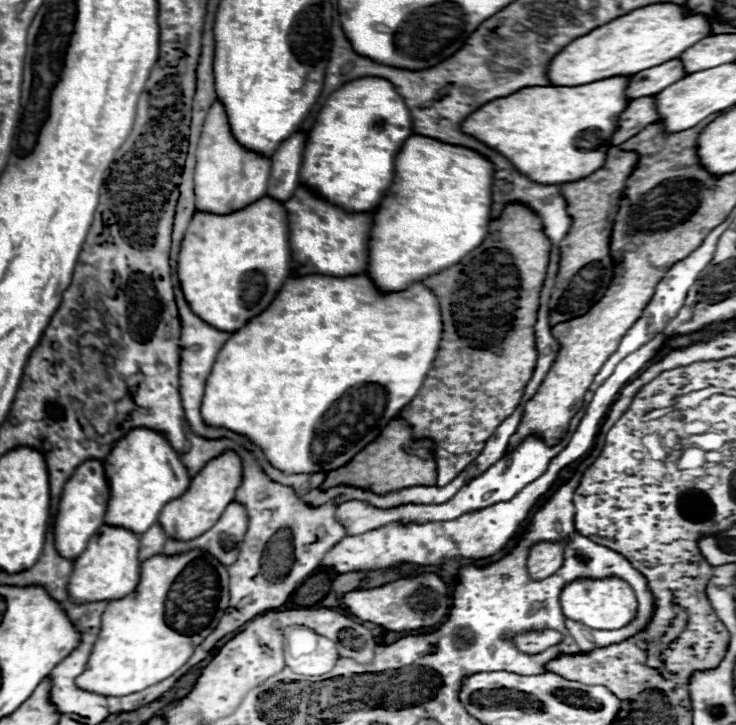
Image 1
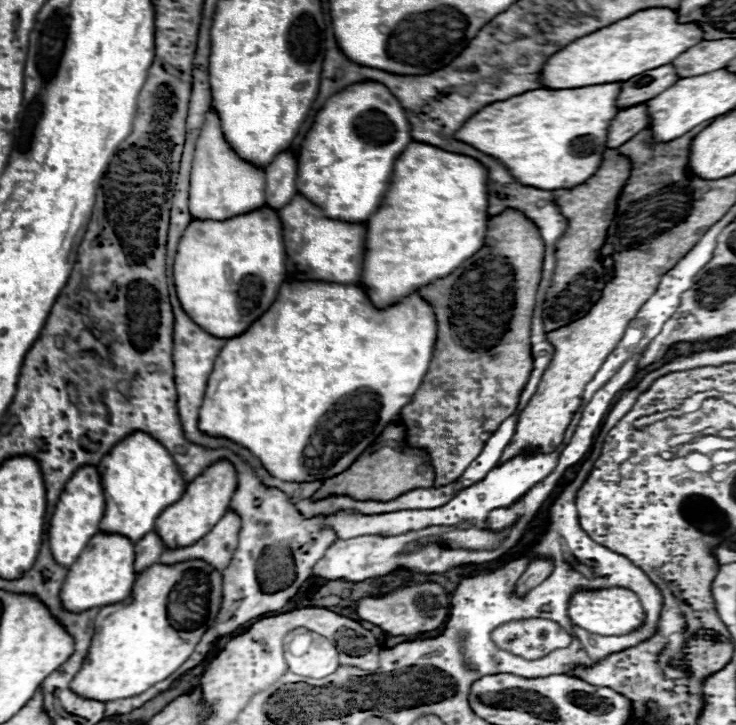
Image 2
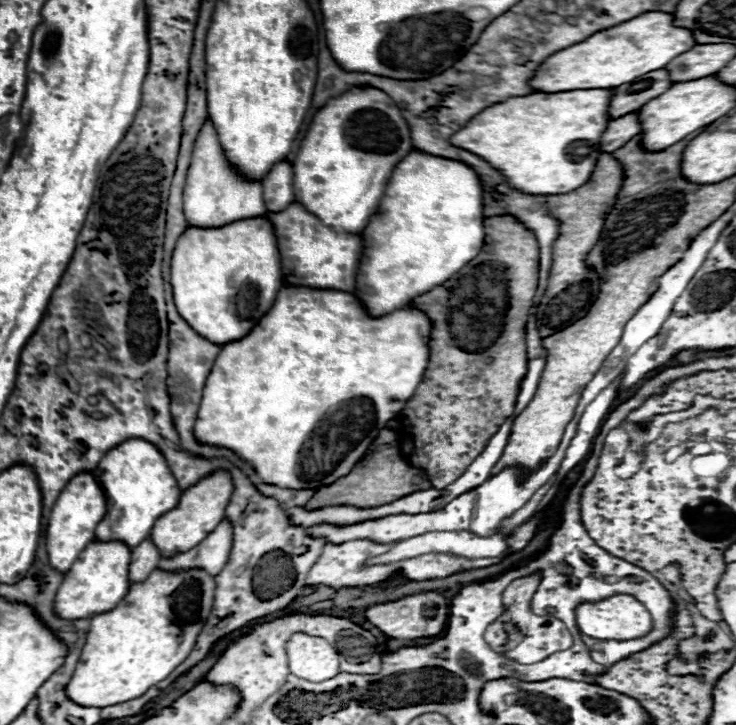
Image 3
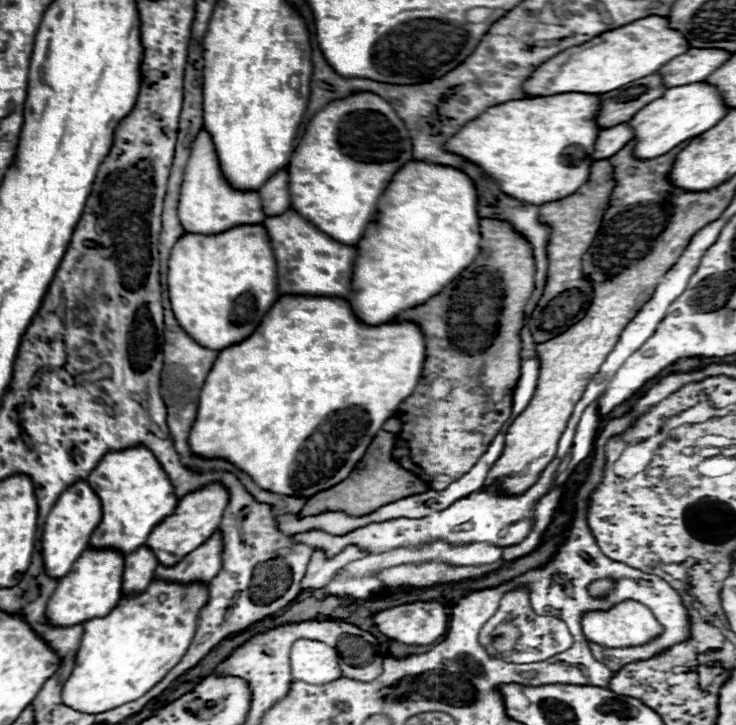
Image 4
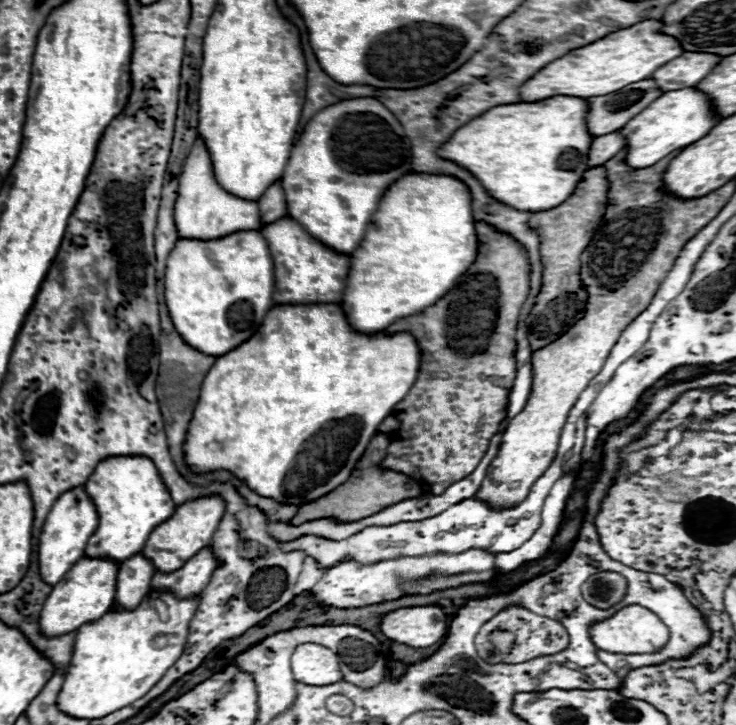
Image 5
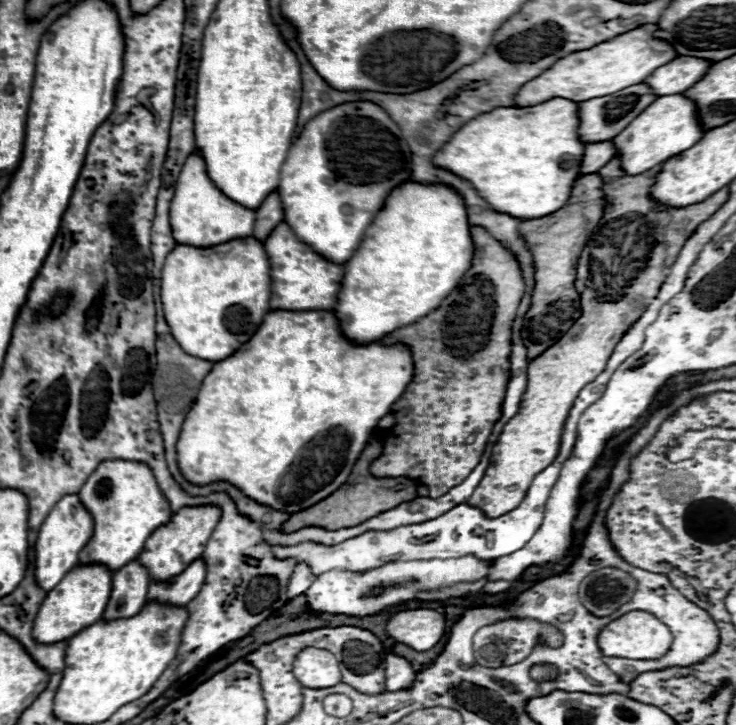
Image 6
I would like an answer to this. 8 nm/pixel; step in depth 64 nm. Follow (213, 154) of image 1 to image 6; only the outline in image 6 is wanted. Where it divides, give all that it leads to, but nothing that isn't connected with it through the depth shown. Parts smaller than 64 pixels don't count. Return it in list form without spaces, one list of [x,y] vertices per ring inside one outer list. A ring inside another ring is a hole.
[[[196,148],[188,156],[188,160],[178,176],[176,196],[174,196],[172,208],[170,208],[170,220],[172,220],[172,234],[176,236],[178,244],[214,246],[214,244],[222,244],[232,238],[250,236],[254,230],[256,210],[240,206],[238,202],[230,200],[216,188],[216,184],[208,178],[206,162],[204,162],[200,150]]]

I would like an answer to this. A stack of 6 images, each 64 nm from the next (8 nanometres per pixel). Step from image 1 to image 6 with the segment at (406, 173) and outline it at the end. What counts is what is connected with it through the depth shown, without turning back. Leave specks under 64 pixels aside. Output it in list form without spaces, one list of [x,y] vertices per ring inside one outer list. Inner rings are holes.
[[[404,182],[394,188],[378,216],[366,230],[360,248],[352,254],[344,268],[344,284],[340,288],[340,300],[336,304],[336,316],[342,332],[356,342],[376,342],[384,334],[416,322],[420,316],[440,306],[440,300],[456,288],[460,276],[470,268],[474,256],[474,244],[470,236],[470,224],[464,198],[446,184],[420,184]]]

